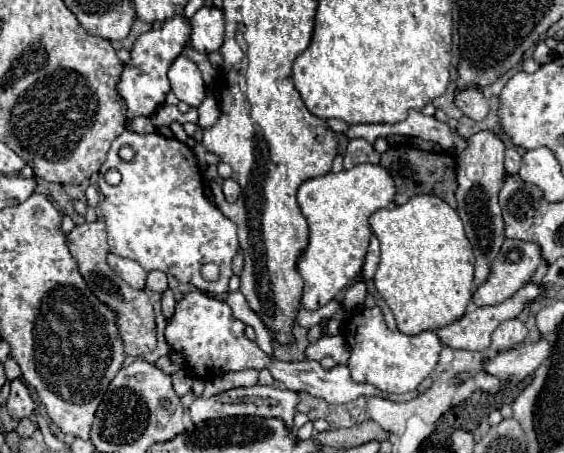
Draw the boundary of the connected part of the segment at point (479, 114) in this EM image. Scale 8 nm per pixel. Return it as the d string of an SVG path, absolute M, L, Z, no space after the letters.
M475 86L465 88L465 90L457 90L455 92L455 106L471 120L485 120L489 114L489 102L485 100L483 92Z

